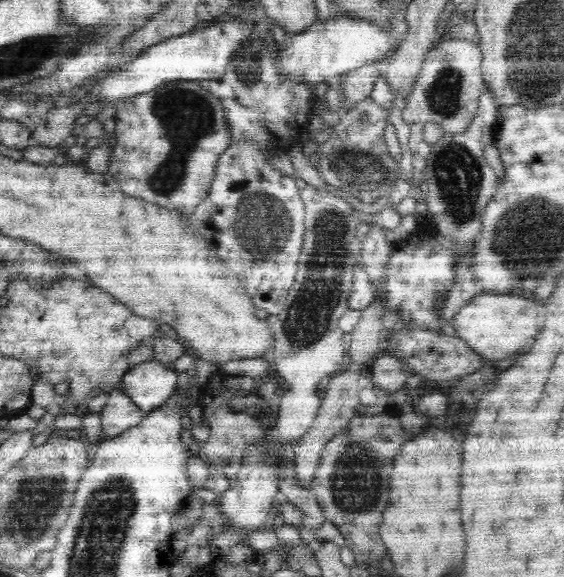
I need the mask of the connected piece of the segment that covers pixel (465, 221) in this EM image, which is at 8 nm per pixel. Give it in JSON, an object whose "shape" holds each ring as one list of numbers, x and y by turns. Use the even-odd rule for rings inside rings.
{"shape":[[485,87,468,130,460,134,444,134,438,142,430,146,430,154,426,160,428,192,424,199,429,214,433,216,433,224,440,232,439,236,456,242,458,252,462,252,464,248,472,248,472,244,480,236,482,212,498,188,498,179,484,158,484,148,493,144,492,134,497,123,498,105,490,93,490,88],[448,148,450,152,458,152,460,156,448,156]]}

